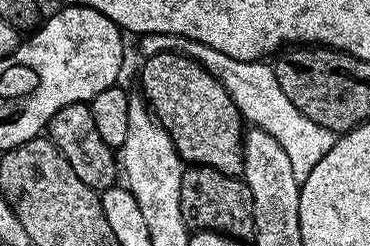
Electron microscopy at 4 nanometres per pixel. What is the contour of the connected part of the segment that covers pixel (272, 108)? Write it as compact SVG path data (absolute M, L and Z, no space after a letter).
M148 34L141 40L144 40L140 44L141 57L147 58L159 52L181 52L183 56L198 61L228 91L241 117L249 125L266 130L266 134L270 134L270 138L274 138L274 142L286 150L296 180L303 182L310 170L314 170L314 166L326 158L330 146L334 146L337 133L326 130L326 126L318 126L318 122L310 122L310 118L306 118L306 114L302 114L302 110L298 110L298 106L286 98L282 86L278 86L276 70L271 63L230 58L230 54L222 54L209 44L199 44L184 36Z

